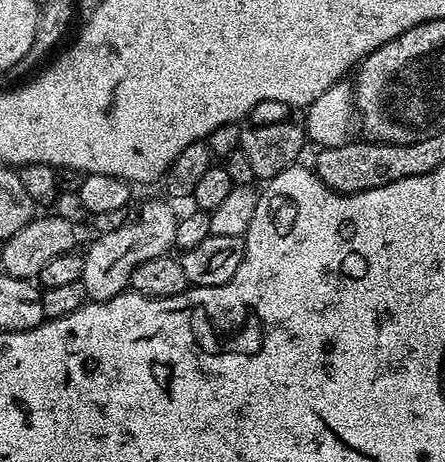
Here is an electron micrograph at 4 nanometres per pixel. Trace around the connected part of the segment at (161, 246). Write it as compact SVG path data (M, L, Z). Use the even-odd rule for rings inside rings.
M167 200L164 201L146 202L133 221L131 218L114 231L99 234L96 242L88 250L83 250L84 266L79 280L86 287L89 301L105 301L125 292L131 286L132 272L138 266L150 259L165 256L175 246L174 231L178 213L167 205Z

